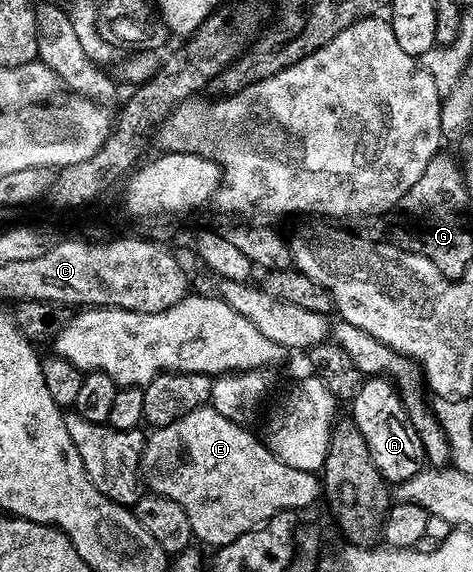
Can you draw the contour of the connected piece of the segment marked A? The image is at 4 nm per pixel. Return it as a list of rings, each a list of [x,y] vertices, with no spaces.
[[[367,378],[360,383],[359,391],[355,393],[355,399],[350,401],[349,415],[355,420],[357,428],[365,438],[365,446],[368,447],[369,458],[373,466],[380,472],[382,479],[392,485],[397,485],[403,480],[411,479],[421,469],[425,460],[423,443],[419,440],[419,432],[413,426],[411,415],[403,404],[400,389],[392,381],[386,378]]]

